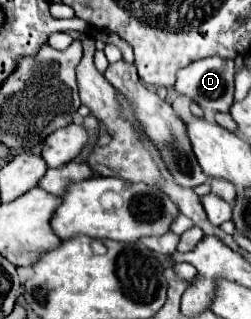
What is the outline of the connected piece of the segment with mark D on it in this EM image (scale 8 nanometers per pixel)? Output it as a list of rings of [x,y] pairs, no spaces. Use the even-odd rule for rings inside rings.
[[[199,59],[177,73],[175,91],[203,109],[229,113],[233,105],[233,75],[235,65],[231,59]]]

